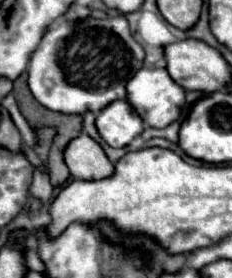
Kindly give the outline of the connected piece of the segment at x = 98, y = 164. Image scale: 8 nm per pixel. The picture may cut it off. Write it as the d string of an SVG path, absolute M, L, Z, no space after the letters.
M81 133L69 143L69 147L65 149L65 163L73 179L105 179L115 171L103 147L87 133Z

